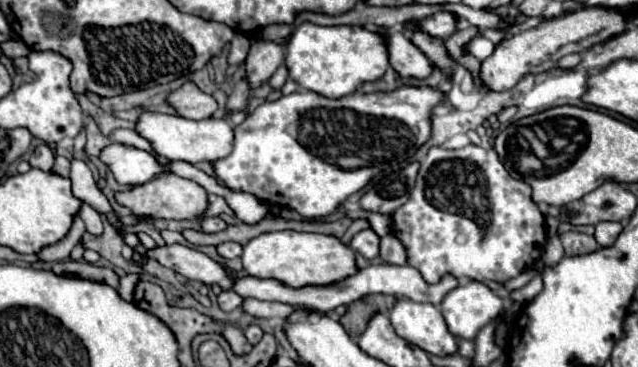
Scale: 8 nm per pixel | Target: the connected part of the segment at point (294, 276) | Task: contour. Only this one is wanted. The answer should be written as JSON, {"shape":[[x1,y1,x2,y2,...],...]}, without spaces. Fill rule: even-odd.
{"shape":[[277,230,265,232,251,238,243,246,243,268,247,274,257,278,275,278,285,282,287,286,327,286,335,284,351,274,355,274,355,252,345,246,339,238,327,234,309,234,309,232,295,232,295,230]]}

